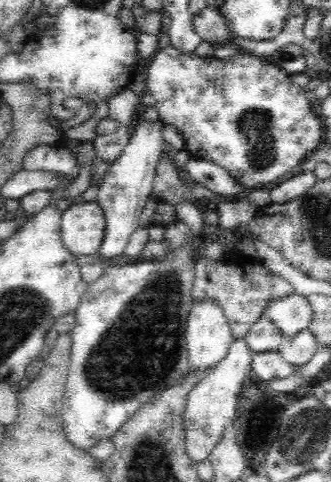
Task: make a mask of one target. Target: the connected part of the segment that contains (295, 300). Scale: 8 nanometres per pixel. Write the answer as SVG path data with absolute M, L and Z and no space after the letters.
M289 295L285 299L275 299L269 303L263 317L271 319L285 337L295 337L305 329L309 331L309 325L313 321L313 307L307 297Z

